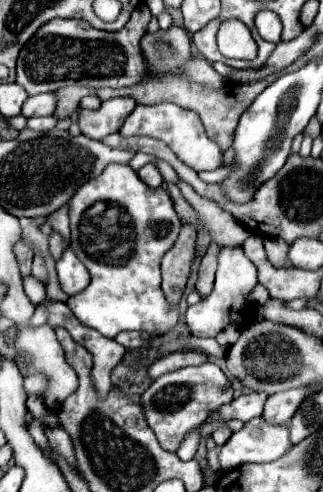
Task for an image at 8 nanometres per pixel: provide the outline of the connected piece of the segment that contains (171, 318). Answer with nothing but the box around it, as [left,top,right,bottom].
[68,164,180,338]

